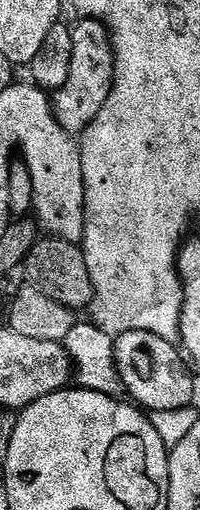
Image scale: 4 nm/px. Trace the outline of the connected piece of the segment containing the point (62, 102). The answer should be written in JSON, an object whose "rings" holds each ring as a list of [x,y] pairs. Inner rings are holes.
{"rings":[[[81,18],[78,21],[71,28],[72,53],[67,82],[51,96],[53,113],[59,126],[74,134],[85,131],[99,110],[103,110],[103,102],[107,102],[113,89],[113,40],[108,28],[97,20]]]}

